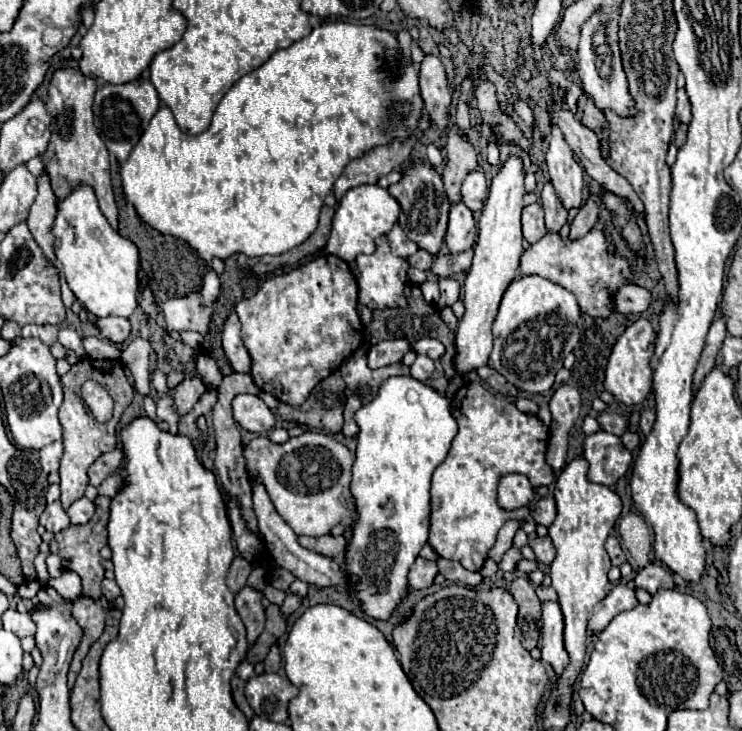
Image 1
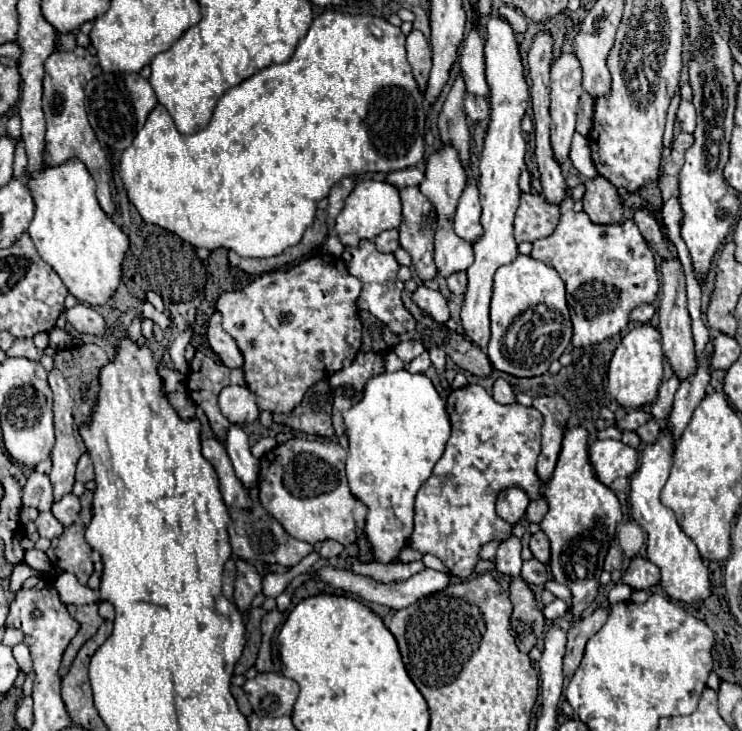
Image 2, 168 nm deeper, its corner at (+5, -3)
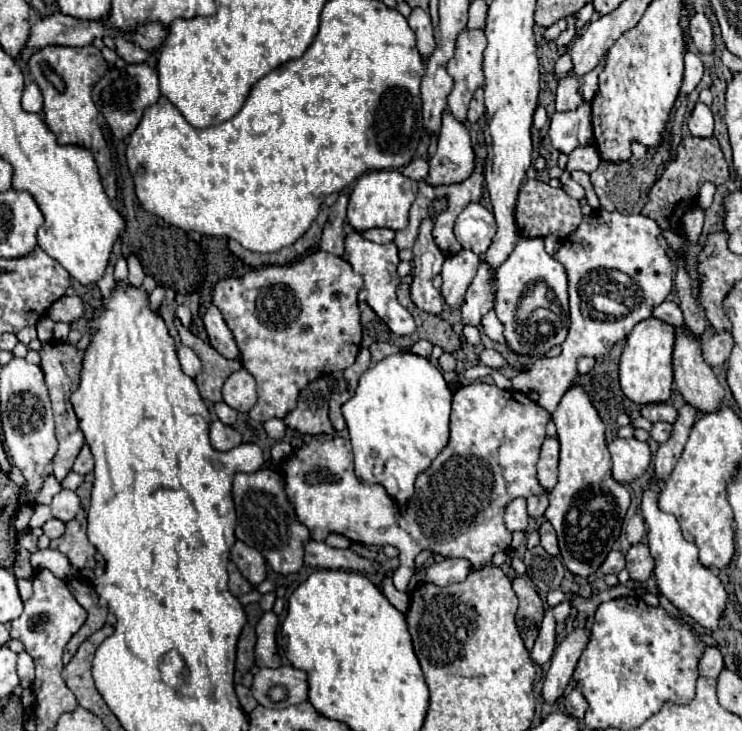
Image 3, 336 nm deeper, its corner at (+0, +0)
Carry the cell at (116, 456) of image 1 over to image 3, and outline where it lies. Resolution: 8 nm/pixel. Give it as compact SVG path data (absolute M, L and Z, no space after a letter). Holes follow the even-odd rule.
M86 444L82 446L82 450L80 450L80 454L78 454L76 462L74 462L74 470L78 474L82 474L82 476L86 476L86 474L90 474L94 470L94 458L92 458L92 452L90 452L90 448Z

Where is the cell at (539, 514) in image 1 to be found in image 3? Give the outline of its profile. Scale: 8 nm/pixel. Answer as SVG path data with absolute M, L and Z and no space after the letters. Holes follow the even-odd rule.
M542 494L542 496L530 496L528 498L528 514L532 518L544 516L546 508L548 508L548 496L546 494Z

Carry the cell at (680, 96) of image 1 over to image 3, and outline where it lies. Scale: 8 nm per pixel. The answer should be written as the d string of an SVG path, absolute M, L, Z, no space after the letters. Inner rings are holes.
M700 100L696 102L690 118L688 118L688 130L692 136L700 136L700 138L708 138L712 136L714 130L714 116L710 112L710 108L706 104L702 104Z

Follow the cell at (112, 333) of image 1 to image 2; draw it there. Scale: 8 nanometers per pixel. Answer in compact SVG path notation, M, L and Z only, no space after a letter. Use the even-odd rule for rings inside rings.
M77 303L71 309L65 309L65 319L67 323L71 323L71 327L79 333L89 333L89 335L103 335L103 331L107 329L105 319L101 317L99 311L95 311L89 305Z

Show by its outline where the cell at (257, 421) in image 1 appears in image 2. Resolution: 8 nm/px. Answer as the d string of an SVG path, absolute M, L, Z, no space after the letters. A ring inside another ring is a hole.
M225 387L219 395L221 413L235 425L253 423L259 417L253 391L247 387Z

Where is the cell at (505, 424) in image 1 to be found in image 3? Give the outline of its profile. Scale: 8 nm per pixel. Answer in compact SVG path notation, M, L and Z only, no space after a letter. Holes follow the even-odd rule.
M484 382L462 384L452 398L448 446L436 456L432 466L418 476L416 494L406 510L398 510L380 484L370 486L356 480L352 452L340 450L340 442L348 442L346 438L312 440L294 448L294 452L282 460L278 472L284 480L288 502L294 506L298 520L310 530L312 540L324 542L328 534L336 532L364 546L396 546L400 550L400 566L392 580L396 590L404 592L412 576L414 558L422 550L444 558L466 558L472 568L478 570L490 564L496 552L510 548L512 534L502 518L506 504L518 496L528 498L546 492L536 478L536 462L546 438L548 420L550 414L522 392L500 390ZM452 510L458 514L458 522L448 526L446 520Z

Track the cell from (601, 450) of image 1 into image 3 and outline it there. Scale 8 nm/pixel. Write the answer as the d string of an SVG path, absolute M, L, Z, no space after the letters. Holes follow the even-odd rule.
M616 438L616 440L612 440L608 444L608 450L612 454L612 478L616 482L620 482L620 484L622 482L632 482L632 480L640 478L648 470L648 466L650 466L652 452L650 452L650 448L648 448L646 442L638 442L636 438L628 438L628 440Z

